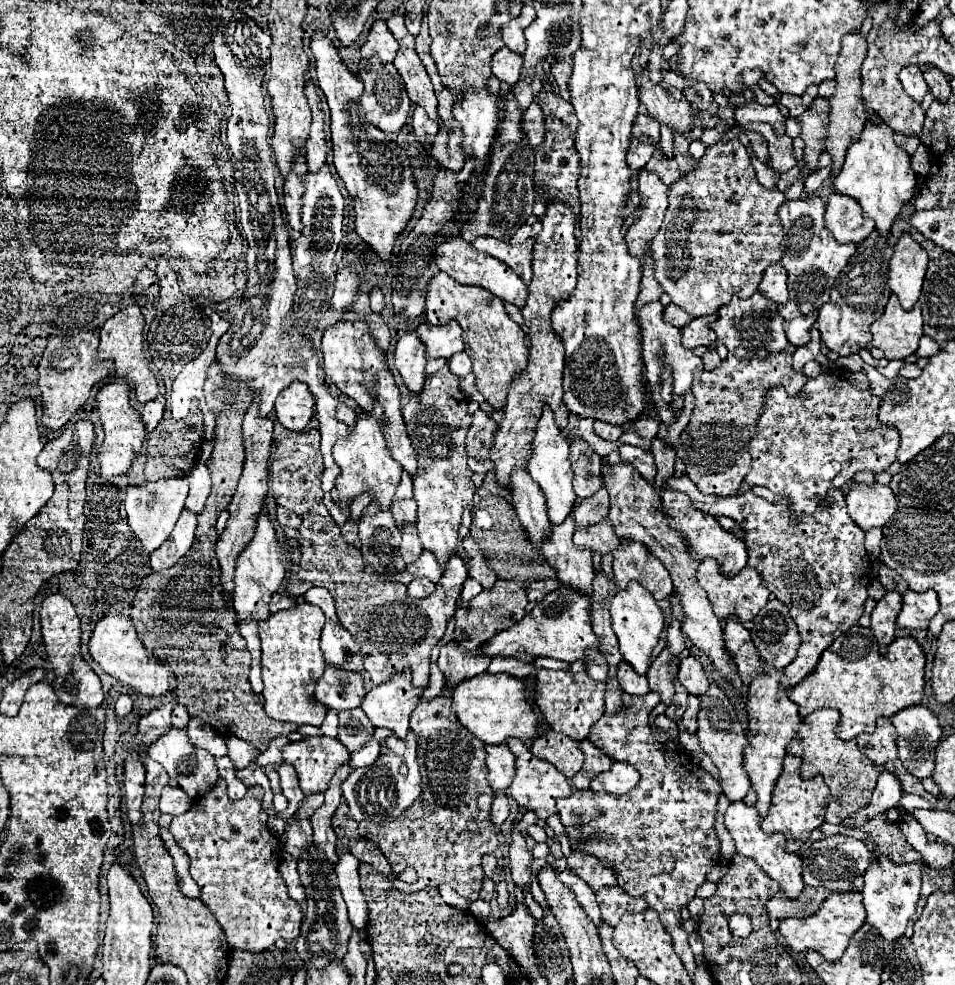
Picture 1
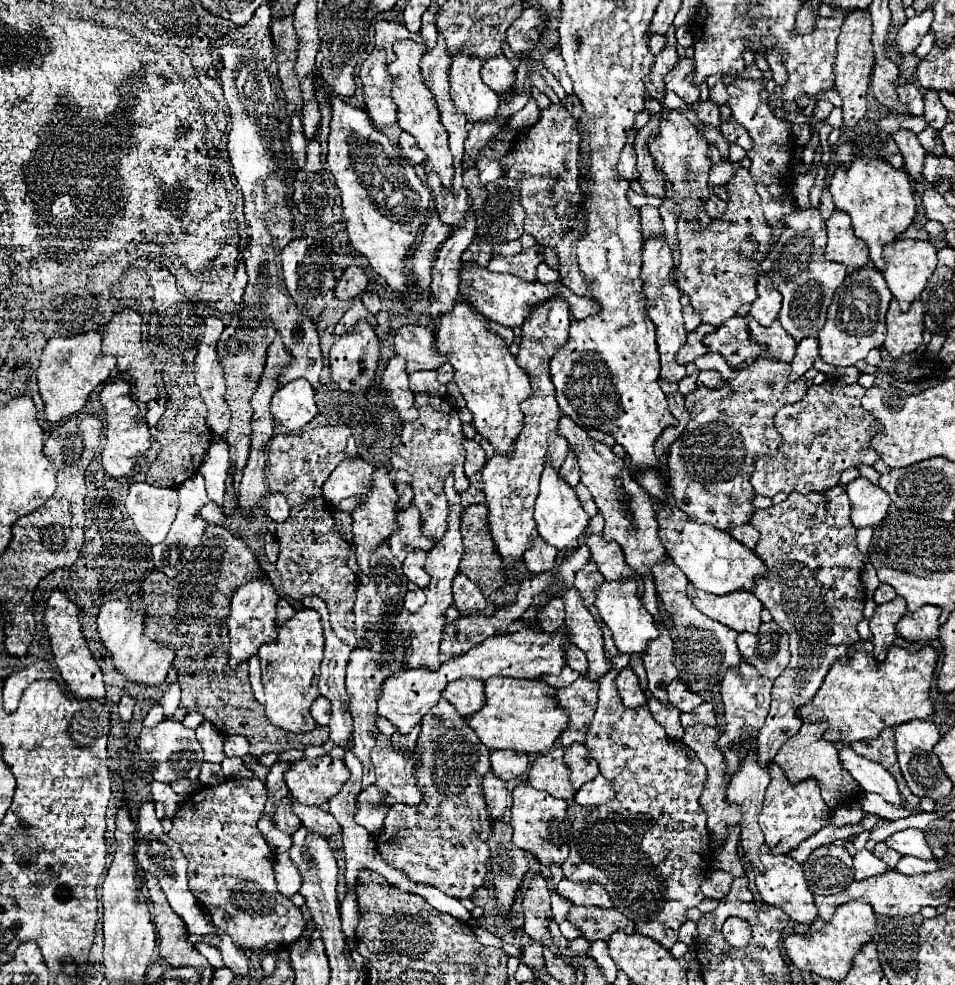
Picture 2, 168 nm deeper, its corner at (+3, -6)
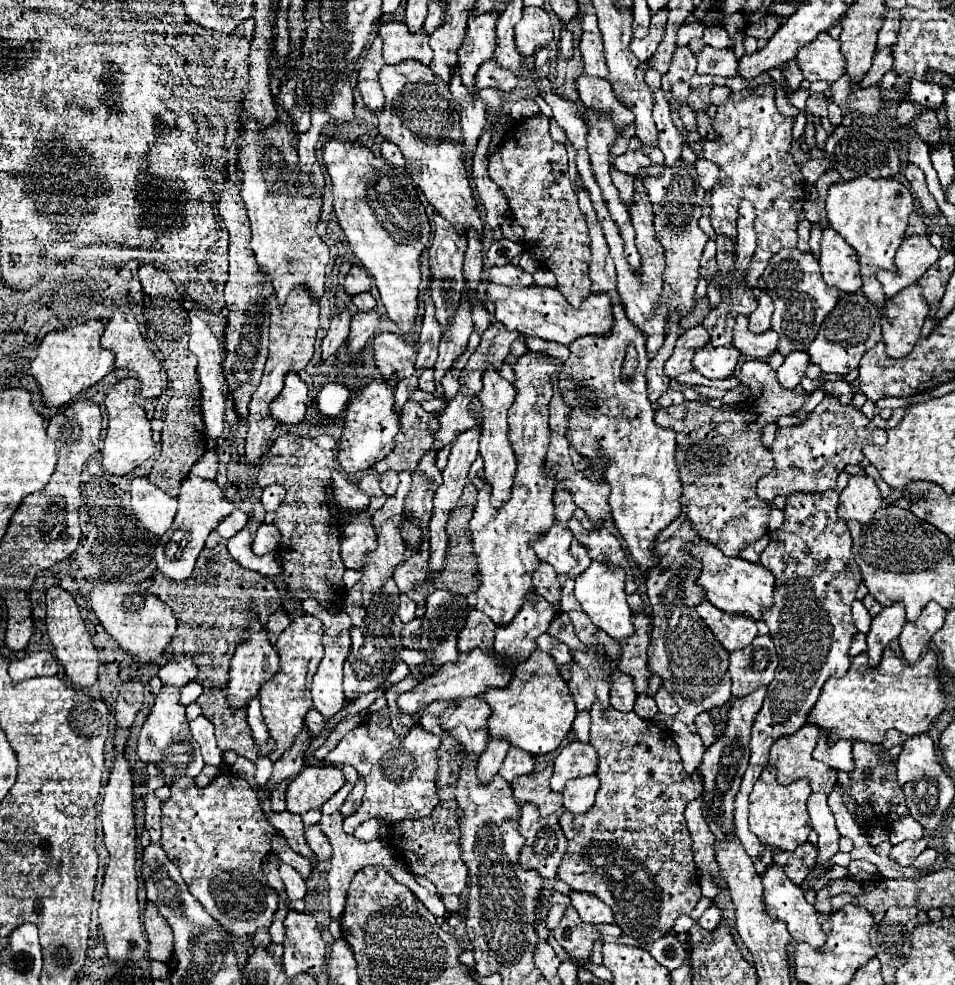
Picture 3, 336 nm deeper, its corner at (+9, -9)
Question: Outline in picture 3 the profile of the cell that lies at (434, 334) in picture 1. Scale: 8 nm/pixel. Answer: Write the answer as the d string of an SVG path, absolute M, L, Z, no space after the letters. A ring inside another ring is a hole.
M381 333L373 339L373 355L379 373L387 381L401 381L401 377L409 377L415 369L417 349L411 347L403 337L393 333Z

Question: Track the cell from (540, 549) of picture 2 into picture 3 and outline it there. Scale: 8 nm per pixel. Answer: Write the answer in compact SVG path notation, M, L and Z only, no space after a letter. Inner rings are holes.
M545 563L539 565L539 569L533 573L533 585L537 589L537 595L541 595L553 607L559 607L561 585L557 581L557 573L553 573L553 569L549 569L549 565L545 565Z

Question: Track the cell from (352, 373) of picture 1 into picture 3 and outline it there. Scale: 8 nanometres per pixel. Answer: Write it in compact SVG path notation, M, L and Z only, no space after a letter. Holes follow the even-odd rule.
M371 309L367 313L355 313L351 317L351 333L349 333L349 351L359 353L361 347L377 333L379 327L379 311Z

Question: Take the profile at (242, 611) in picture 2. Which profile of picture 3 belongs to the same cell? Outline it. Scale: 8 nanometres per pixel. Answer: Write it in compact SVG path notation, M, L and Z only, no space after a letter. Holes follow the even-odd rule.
M255 619L249 631L249 639L243 641L231 661L231 671L229 671L229 687L227 687L227 703L229 709L245 709L249 705L249 701L253 697L259 695L259 689L265 681L269 681L269 677L277 675L281 671L279 667L279 657L275 647L269 643L267 639L267 631L263 629L263 625Z

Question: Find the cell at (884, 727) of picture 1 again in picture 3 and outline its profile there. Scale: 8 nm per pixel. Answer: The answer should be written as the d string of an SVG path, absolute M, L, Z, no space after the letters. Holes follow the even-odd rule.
M889 731L885 741L879 745L867 743L867 741L853 741L853 761L855 761L855 769L849 773L849 787L851 793L849 797L863 809L866 823L869 825L880 826L889 829L893 821L907 817L909 809L905 805L905 795L903 789L897 785L897 757L903 751L903 735L899 731Z

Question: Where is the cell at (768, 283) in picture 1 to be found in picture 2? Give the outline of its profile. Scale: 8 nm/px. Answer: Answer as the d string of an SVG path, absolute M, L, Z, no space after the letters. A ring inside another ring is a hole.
M759 272L757 276L757 300L751 304L751 316L763 324L771 326L773 320L777 320L781 310L781 294L775 290L771 278L765 272Z

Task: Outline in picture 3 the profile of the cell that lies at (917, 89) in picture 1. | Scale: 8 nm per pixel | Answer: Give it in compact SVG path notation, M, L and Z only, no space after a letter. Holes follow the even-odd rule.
M903 101L903 103L899 103L897 113L895 113L897 123L899 123L901 127L911 125L911 123L913 123L913 119L915 119L915 115L917 115L917 111L915 111L915 107L913 107L913 103L911 103L911 101Z

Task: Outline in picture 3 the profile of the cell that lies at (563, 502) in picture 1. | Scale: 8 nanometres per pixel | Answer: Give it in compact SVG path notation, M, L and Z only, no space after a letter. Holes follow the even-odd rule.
M553 523L553 527L531 545L533 545L539 561L553 565L555 573L561 575L561 573L569 573L577 565L577 559L569 553L571 539L573 539L573 535L569 529L561 527L559 523Z

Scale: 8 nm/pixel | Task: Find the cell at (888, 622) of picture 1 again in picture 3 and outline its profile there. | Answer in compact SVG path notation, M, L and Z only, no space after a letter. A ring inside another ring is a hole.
M893 603L891 607L885 607L877 617L873 617L871 631L867 633L867 655L871 667L881 661L881 653L889 641L899 637L905 621L905 607L901 603Z

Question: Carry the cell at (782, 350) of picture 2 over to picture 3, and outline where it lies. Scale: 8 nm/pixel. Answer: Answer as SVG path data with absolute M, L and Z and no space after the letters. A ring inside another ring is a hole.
M737 315L735 317L735 325L733 325L733 345L737 345L737 349L753 359L767 359L769 355L775 353L777 349L777 333L773 329L761 333L761 335L753 335L747 329L747 317L745 315Z

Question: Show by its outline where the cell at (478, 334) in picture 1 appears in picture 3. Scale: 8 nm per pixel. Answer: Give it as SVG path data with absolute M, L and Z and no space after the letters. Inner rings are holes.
M489 369L483 375L483 389L477 395L481 401L481 413L483 413L483 425L481 425L481 439L479 439L479 455L483 459L485 469L485 483L491 487L491 505L495 509L501 509L503 503L511 495L513 477L515 477L515 457L513 449L509 445L509 427L507 427L507 413L509 407L515 401L515 389L509 381L505 381L497 371Z

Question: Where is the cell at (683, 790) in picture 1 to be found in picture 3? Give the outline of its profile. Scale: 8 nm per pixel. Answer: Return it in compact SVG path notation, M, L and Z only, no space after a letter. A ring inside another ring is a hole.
M593 705L591 709L591 719L593 719L593 725L591 725L591 745L595 747L597 751L597 759L599 759L599 769L597 769L597 775L599 775L599 781L601 781L601 787L597 791L597 801L593 805L593 809L589 809L589 813L585 815L569 815L569 813L563 813L559 817L559 825L569 841L567 845L567 853L563 857L563 865L559 867L559 879L565 881L573 891L581 891L581 893L591 893L591 895L597 895L605 905L611 907L613 915L615 915L615 921L617 925L621 927L621 931L641 943L651 943L663 935L667 935L675 923L675 919L683 913L691 913L697 905L697 901L701 899L701 887L699 887L699 875L697 875L697 869L693 869L693 853L691 853L691 845L689 845L689 831L687 831L687 825L685 825L685 819L683 819L683 811L687 807L689 801L701 797L703 793L702 779L698 773L688 774L681 765L681 757L679 757L679 751L677 751L677 745L671 737L671 733L667 733L665 729L653 725L655 721L645 721L641 717L637 717L635 713L621 713L621 711L615 711L613 707L605 711L605 717L601 717L601 711L597 709L597 705Z

